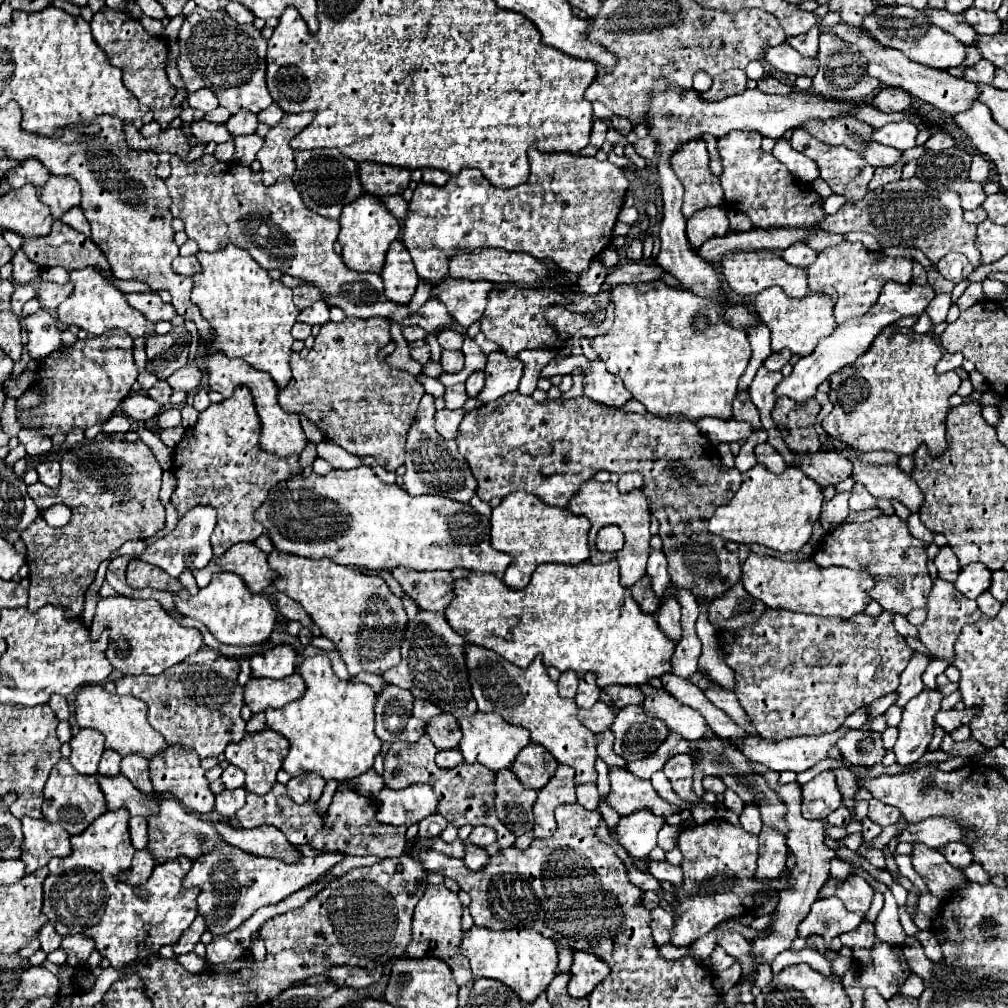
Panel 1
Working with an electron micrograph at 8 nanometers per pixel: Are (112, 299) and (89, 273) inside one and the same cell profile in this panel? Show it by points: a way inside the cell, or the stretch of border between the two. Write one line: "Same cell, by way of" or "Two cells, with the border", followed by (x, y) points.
Same cell, by way of (103, 286)

